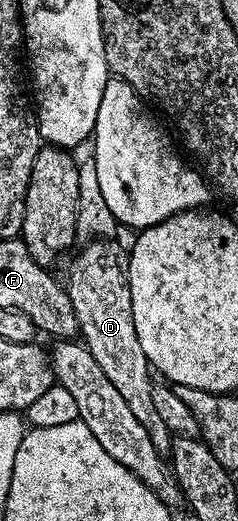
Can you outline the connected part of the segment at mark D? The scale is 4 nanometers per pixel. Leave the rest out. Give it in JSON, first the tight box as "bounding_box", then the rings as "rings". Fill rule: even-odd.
{"bounding_box":[67,238,173,456],"rings":[[[95,238],[88,241],[89,244],[73,260],[67,289],[74,313],[77,314],[83,342],[93,358],[100,363],[106,378],[128,403],[137,422],[145,427],[153,446],[165,456],[171,451],[173,434],[154,409],[151,392],[153,382],[148,378],[151,368],[133,324],[133,304],[128,278],[130,253],[117,241],[115,238]]]}

